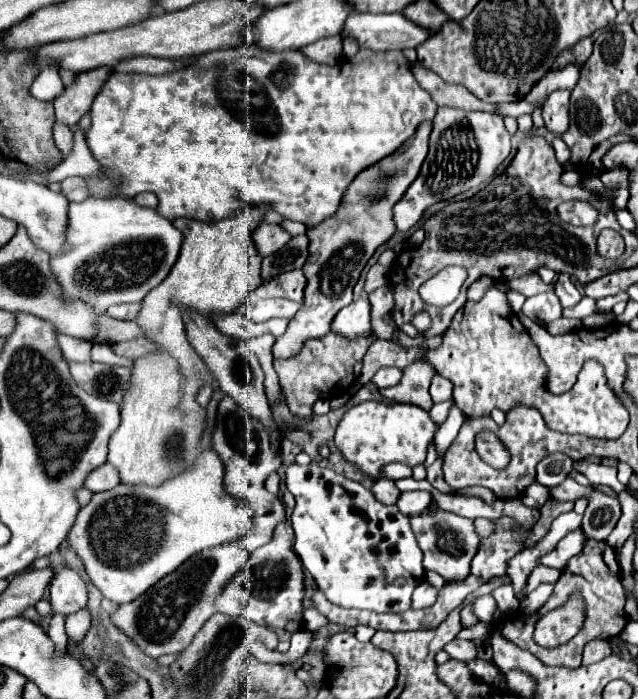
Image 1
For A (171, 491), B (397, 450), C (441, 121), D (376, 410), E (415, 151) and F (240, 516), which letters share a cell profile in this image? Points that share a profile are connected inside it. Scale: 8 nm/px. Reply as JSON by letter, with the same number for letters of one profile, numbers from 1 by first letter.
{"A":1,"B":2,"C":3,"D":2,"E":4,"F":1}

